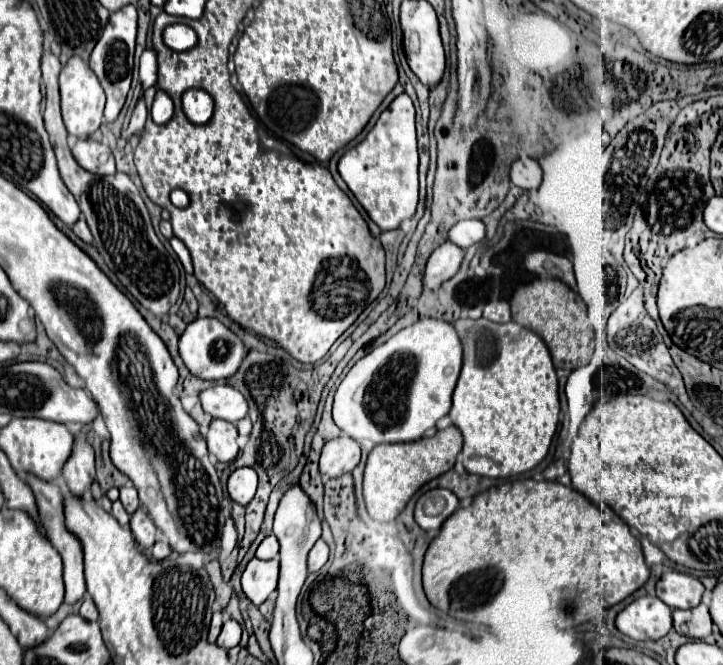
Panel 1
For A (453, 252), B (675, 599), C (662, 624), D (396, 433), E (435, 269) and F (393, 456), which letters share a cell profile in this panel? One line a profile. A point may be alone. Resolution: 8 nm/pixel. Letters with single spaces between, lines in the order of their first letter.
A E
B
C
D
F

